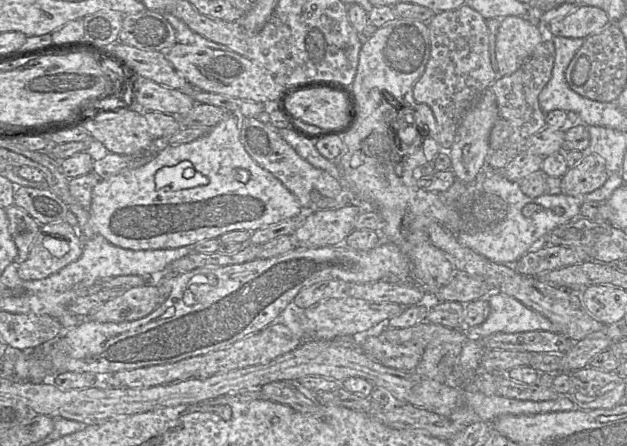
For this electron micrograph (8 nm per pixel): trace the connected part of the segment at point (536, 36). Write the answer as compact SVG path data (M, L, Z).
M507 16L501 19L496 36L495 54L498 77L508 76L519 69L543 40L545 26L536 26L521 16Z

